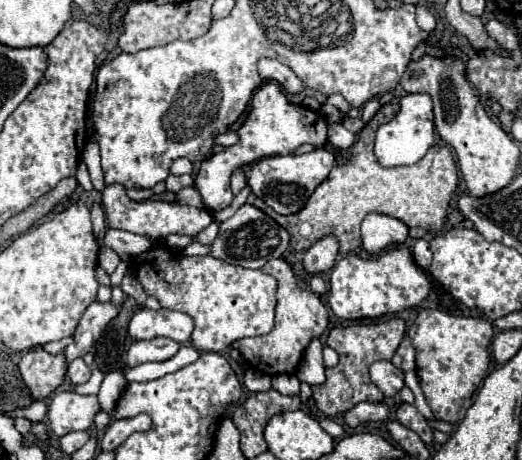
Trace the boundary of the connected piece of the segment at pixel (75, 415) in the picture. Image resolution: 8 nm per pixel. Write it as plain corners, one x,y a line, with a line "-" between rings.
74,391
56,393
50,401
50,429
62,437
68,431
90,429
100,411
96,395
80,395

